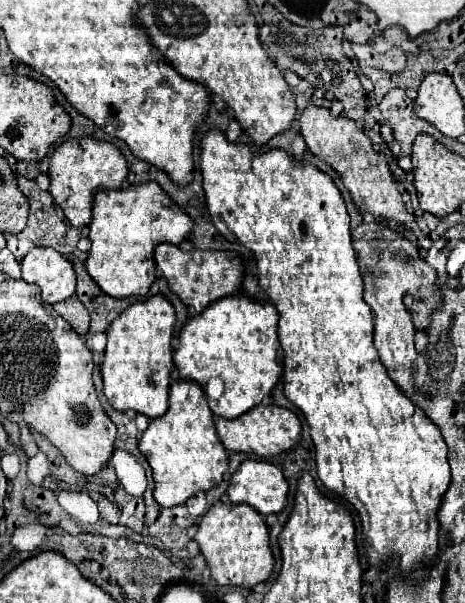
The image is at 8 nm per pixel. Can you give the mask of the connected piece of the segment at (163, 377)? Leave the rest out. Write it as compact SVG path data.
M162 296L128 306L108 328L106 356L100 366L104 378L104 396L114 410L134 410L148 418L158 418L168 408L172 362L172 332L176 312L174 306Z

